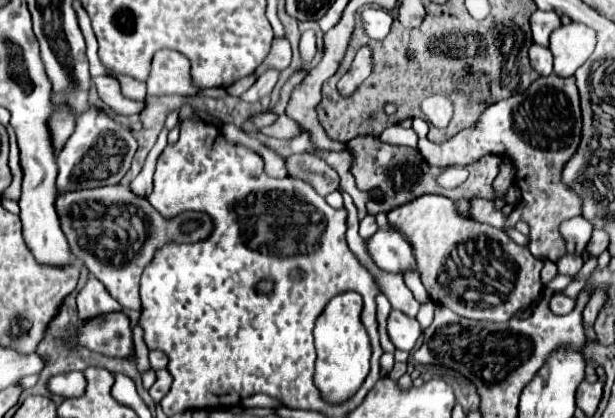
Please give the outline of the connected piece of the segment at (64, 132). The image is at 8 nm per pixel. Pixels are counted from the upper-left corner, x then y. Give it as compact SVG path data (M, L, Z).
M60 108L52 112L48 124L50 124L50 134L52 134L52 144L58 152L64 146L64 142L68 140L68 136L74 132L74 118L68 108Z

